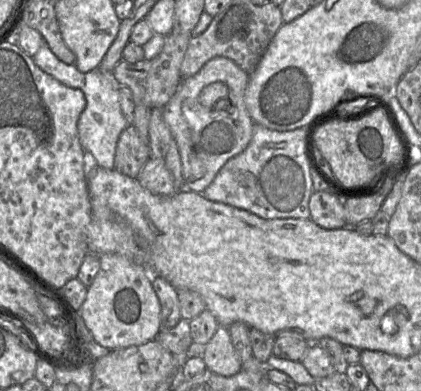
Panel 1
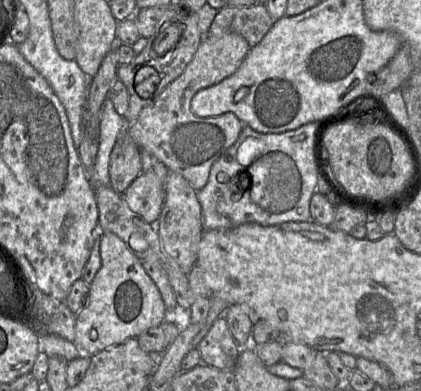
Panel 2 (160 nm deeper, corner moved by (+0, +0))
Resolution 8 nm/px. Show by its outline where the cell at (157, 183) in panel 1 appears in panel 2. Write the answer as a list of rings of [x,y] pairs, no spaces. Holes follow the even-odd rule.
[[[141,172],[121,194],[129,209],[148,224],[155,224],[164,203],[164,189],[152,173]]]

